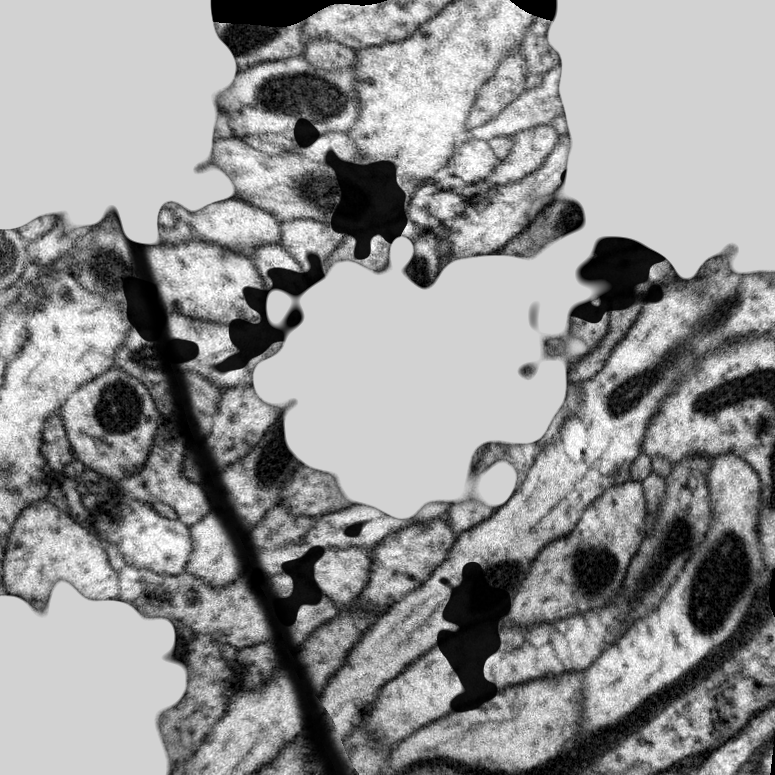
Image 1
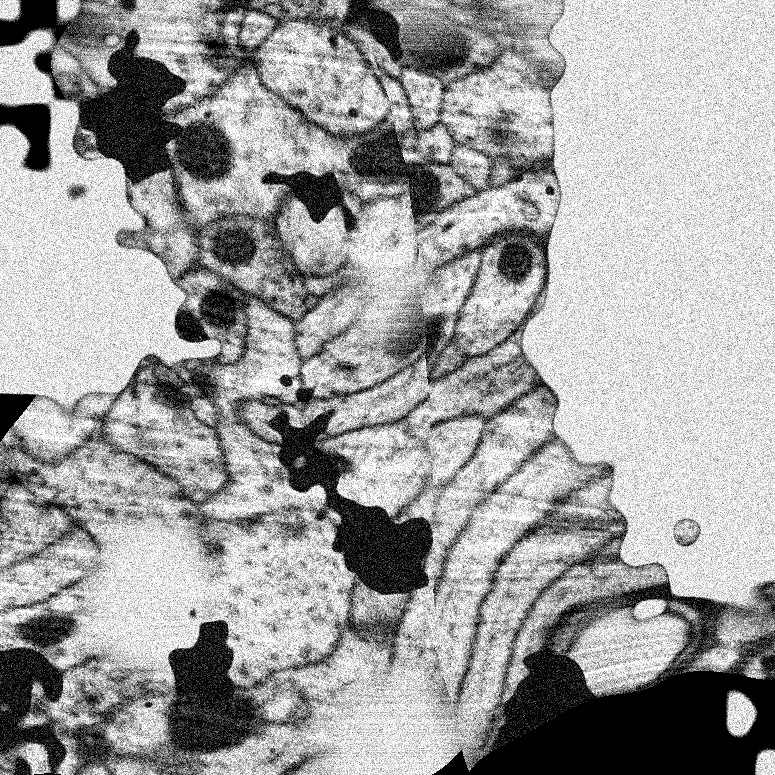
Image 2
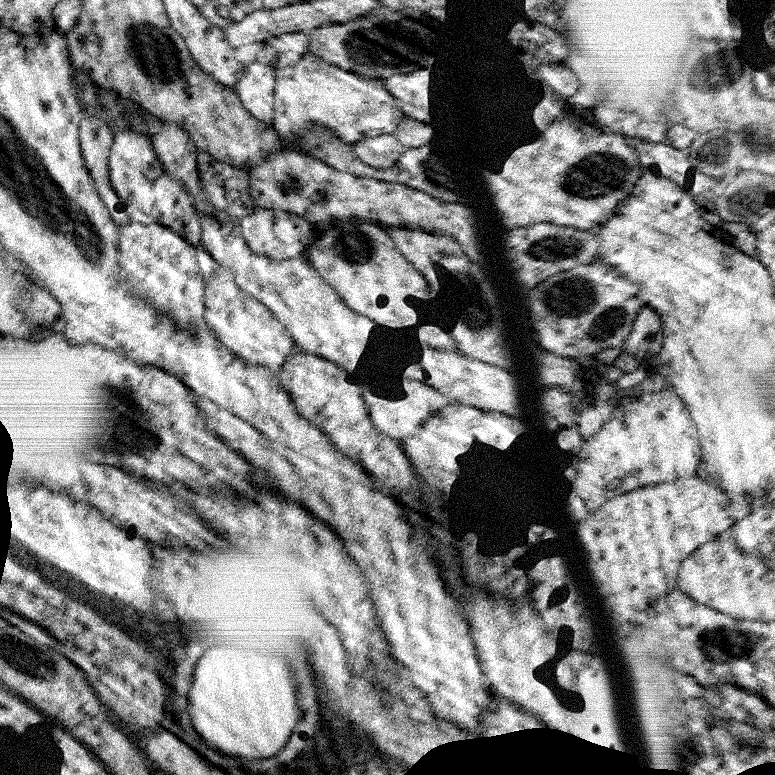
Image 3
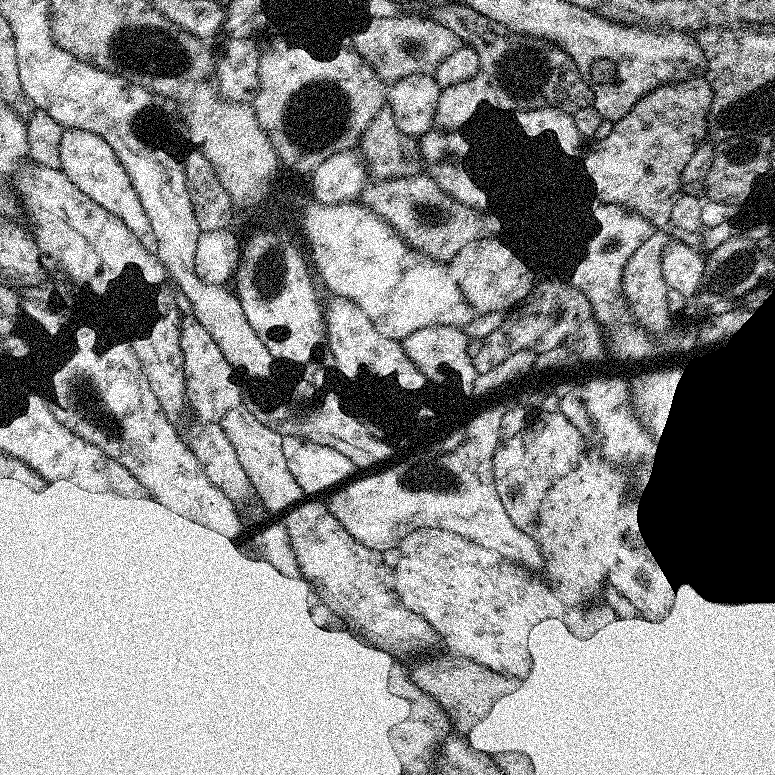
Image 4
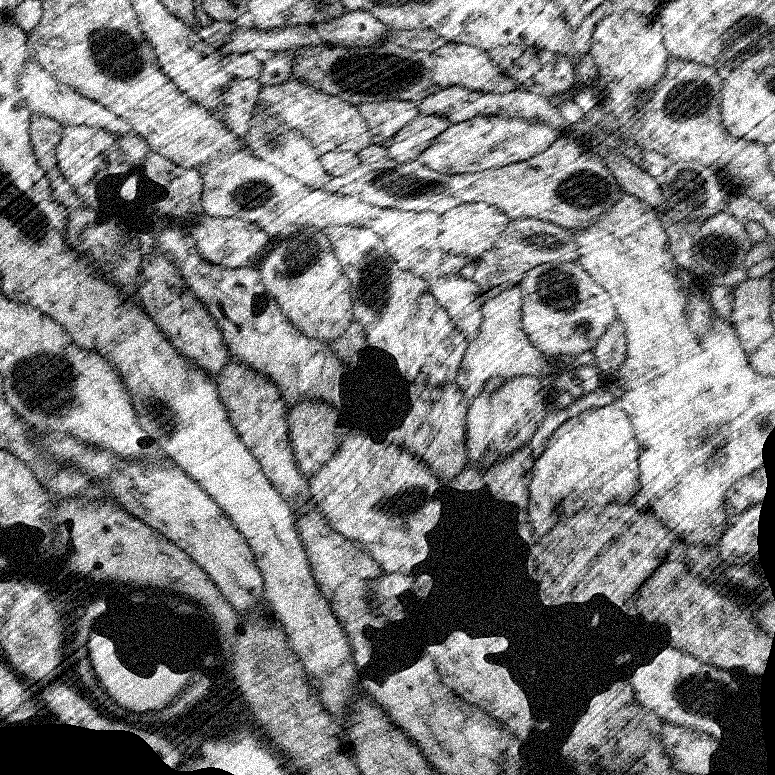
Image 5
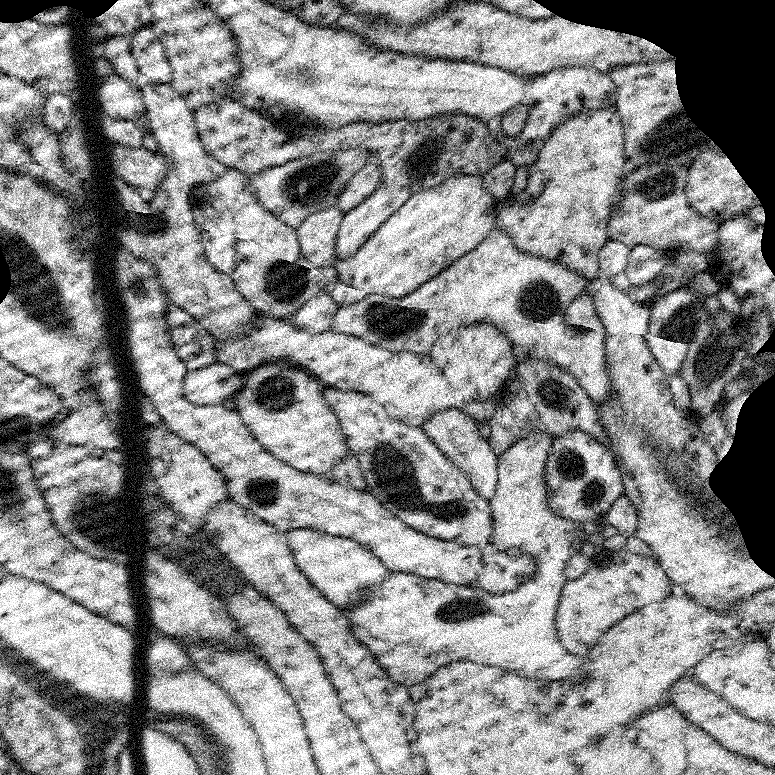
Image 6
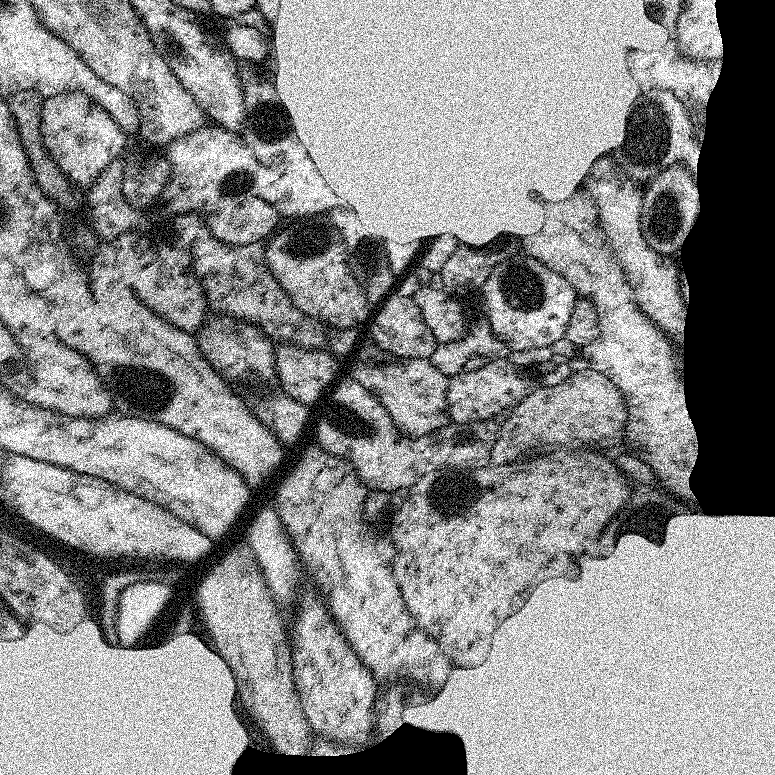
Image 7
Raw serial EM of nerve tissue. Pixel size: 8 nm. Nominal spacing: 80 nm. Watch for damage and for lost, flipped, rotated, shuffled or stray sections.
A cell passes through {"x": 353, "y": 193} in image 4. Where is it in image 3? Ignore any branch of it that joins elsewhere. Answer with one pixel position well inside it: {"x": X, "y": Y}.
{"x": 377, "y": 152}

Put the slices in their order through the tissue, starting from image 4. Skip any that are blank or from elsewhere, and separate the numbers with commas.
4, 6, 2, 3, 5, 1, 7

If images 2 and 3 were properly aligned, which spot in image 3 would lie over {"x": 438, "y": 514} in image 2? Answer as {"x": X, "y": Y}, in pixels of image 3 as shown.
{"x": 416, "y": 474}

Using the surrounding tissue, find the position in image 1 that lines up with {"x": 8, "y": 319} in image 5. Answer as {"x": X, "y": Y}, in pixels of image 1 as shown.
{"x": 625, "y": 509}

